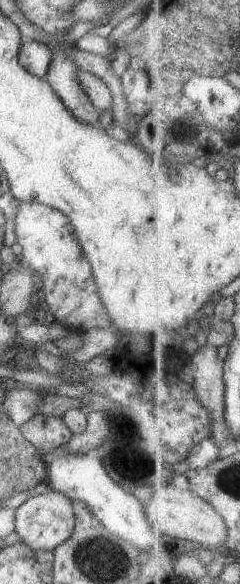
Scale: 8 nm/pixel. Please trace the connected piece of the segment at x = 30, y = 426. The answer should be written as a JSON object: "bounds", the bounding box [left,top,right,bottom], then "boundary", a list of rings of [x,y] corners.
{"bounds":[19,415,73,454],"boundary":[[[46,415],[32,416],[19,429],[22,436],[41,454],[54,452],[58,446],[64,446],[73,435],[62,418]]]}

